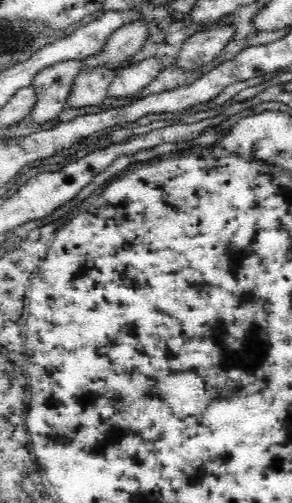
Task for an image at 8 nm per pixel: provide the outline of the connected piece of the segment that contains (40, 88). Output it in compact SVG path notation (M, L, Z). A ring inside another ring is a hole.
M83 60L59 61L40 70L31 87L35 91L35 104L27 120L19 123L42 123L54 119L64 108L73 80L78 76Z

